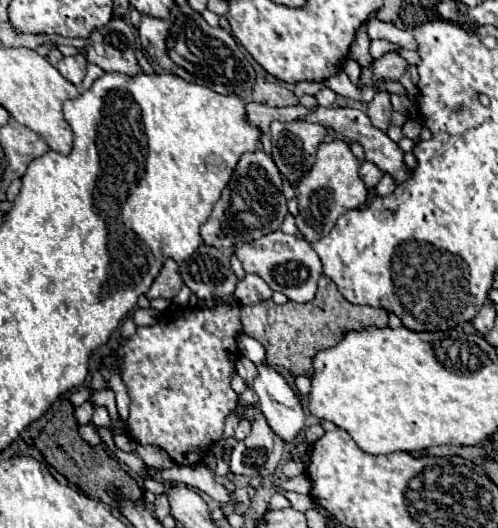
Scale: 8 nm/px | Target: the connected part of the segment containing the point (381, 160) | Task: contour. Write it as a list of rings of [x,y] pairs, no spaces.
[[[317,106],[315,112],[307,114],[305,118],[299,118],[299,120],[321,124],[325,128],[333,128],[337,134],[345,136],[347,140],[359,142],[365,148],[365,160],[373,162],[383,174],[389,174],[395,184],[401,184],[401,182],[405,182],[411,176],[411,170],[407,170],[405,160],[403,160],[403,150],[385,132],[373,128],[373,124],[369,122],[369,118],[367,118],[365,112],[361,112],[357,108],[323,108],[323,106]]]

